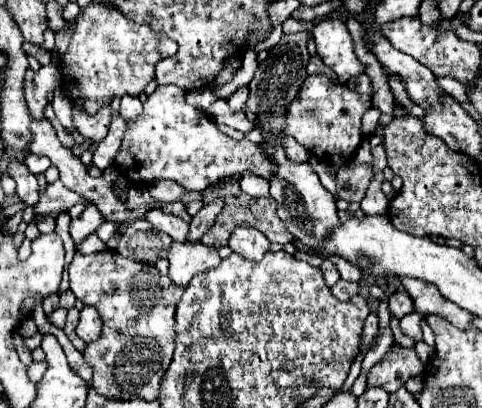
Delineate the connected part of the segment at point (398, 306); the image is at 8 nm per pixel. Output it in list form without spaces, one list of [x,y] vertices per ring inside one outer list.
[[[397,291],[389,297],[389,309],[391,309],[391,315],[401,319],[413,311],[413,299],[405,291]]]

